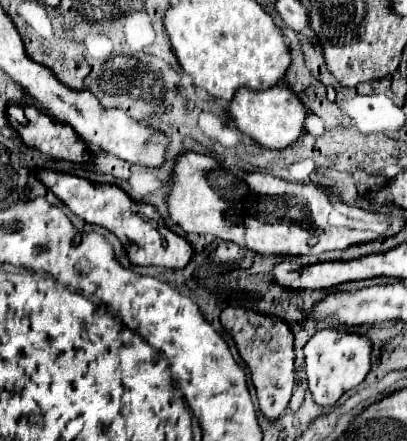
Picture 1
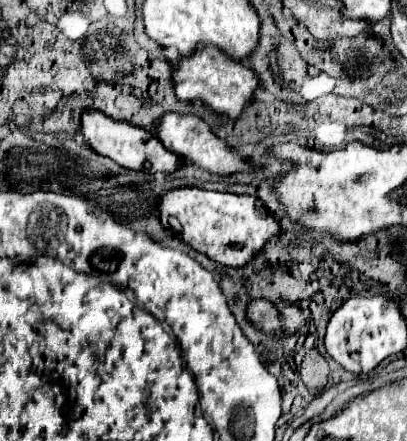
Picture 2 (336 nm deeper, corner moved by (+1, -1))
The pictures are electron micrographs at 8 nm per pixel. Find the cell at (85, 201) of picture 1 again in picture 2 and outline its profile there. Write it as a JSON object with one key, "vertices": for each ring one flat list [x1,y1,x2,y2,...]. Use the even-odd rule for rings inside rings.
{"vertices":[[197,187,173,189,161,197,159,213,165,227,169,227,171,217,179,219,179,239,195,247,199,253,205,253,213,261,229,267,243,267,253,257,257,257,273,237,281,235,279,221,275,219,275,215,265,211,263,203,255,195,205,191]]}

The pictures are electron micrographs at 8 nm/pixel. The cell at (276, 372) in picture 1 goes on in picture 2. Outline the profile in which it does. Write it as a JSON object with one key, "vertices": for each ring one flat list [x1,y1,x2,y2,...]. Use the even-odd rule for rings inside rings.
{"vertices":[[265,299,251,301,249,307,247,307,247,317,261,331,281,335,281,317,279,317,277,309,269,301,265,301]]}

